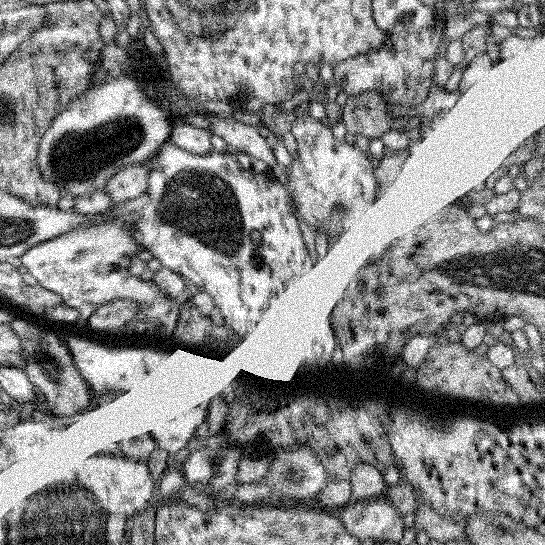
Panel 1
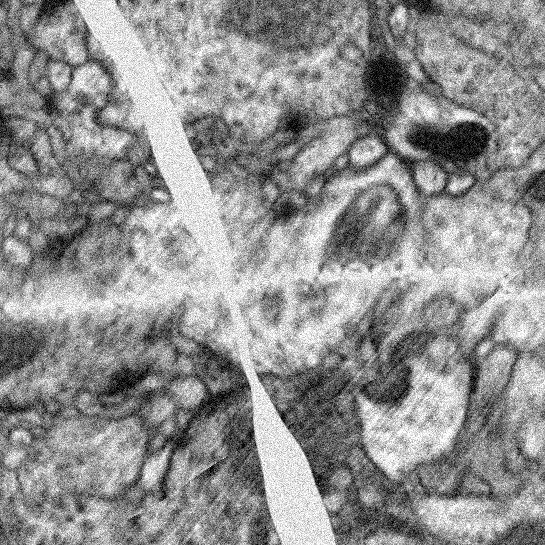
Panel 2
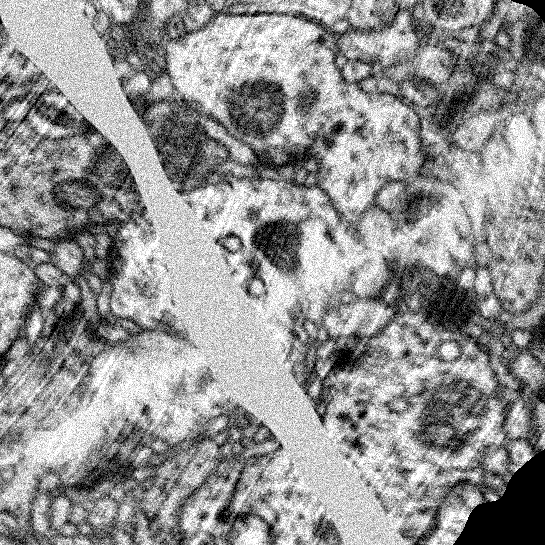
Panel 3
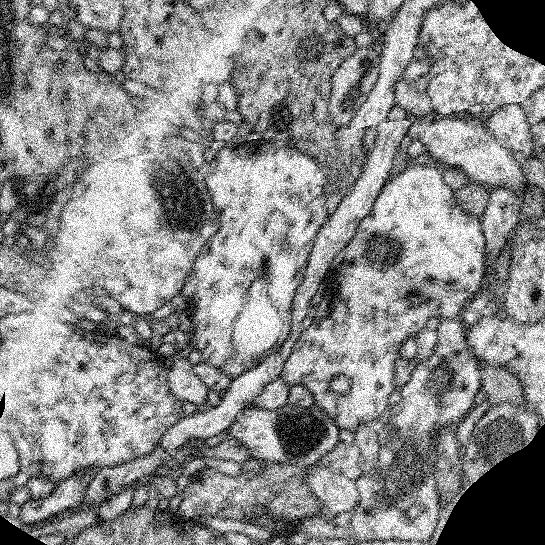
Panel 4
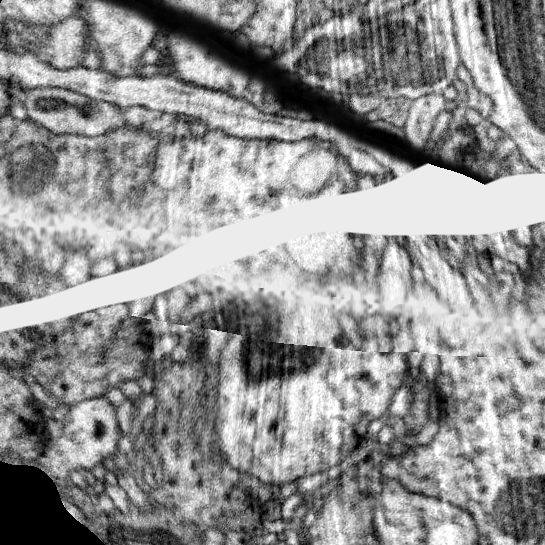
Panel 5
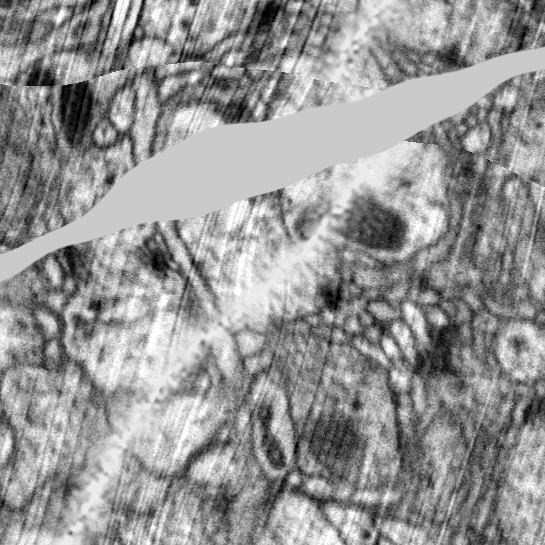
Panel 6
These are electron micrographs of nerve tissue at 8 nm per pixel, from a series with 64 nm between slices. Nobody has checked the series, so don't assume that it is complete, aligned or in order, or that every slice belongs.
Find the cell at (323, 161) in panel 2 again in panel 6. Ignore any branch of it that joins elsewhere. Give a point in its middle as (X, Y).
(142, 55)

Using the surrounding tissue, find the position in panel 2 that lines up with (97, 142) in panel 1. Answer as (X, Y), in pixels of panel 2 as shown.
(444, 135)

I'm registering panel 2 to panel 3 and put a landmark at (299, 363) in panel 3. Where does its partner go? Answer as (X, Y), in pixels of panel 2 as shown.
(245, 175)

